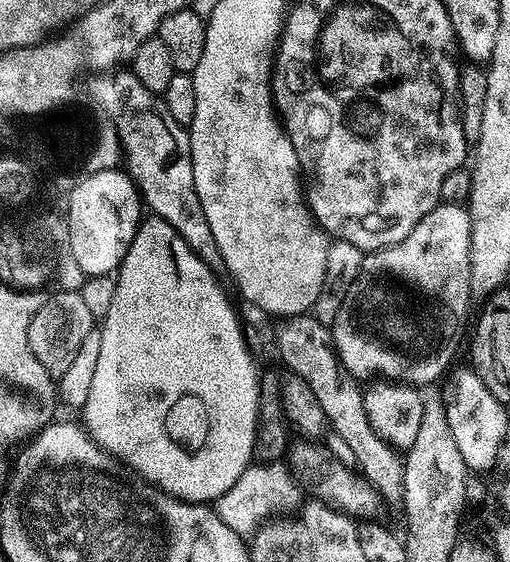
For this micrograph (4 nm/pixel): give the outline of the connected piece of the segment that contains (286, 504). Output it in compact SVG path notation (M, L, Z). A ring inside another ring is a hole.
M284 460L254 463L247 467L247 471L243 471L243 475L239 475L239 479L235 479L235 484L228 491L223 491L223 495L217 497L215 508L219 519L223 519L231 531L238 533L242 539L249 539L266 519L300 506L303 501L301 493L302 486L295 483Z

